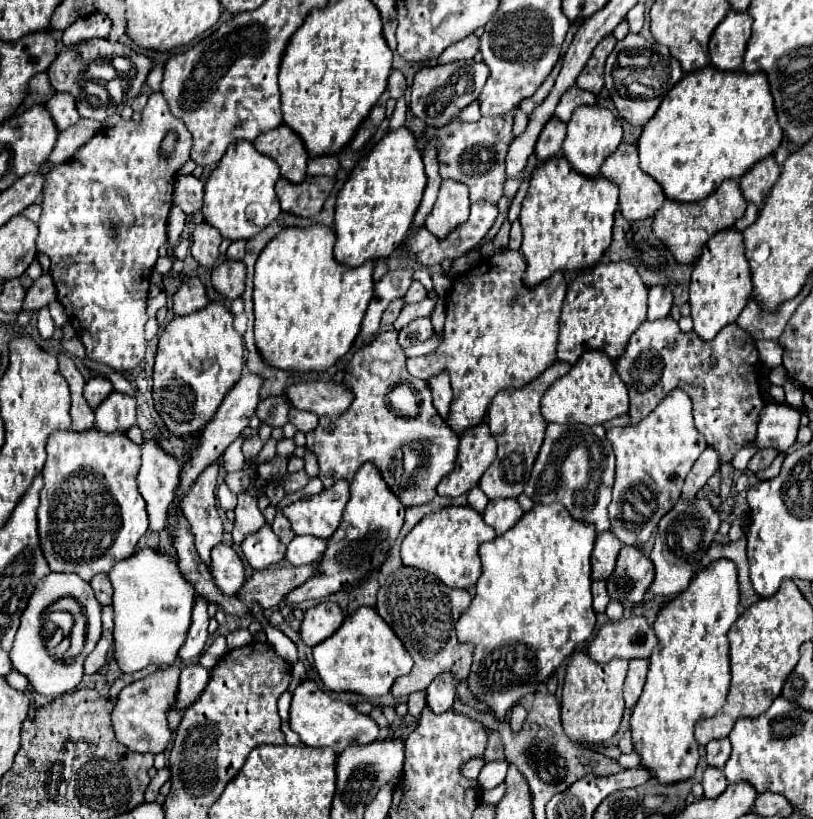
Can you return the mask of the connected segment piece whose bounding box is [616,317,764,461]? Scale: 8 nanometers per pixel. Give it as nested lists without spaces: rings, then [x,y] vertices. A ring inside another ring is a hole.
[[[672,317],[644,321],[630,337],[624,355],[616,361],[616,371],[628,387],[632,423],[644,419],[668,391],[680,387],[694,403],[696,429],[720,453],[720,461],[730,461],[744,443],[756,437],[758,413],[764,407],[756,383],[756,369],[758,351],[746,331],[740,333],[738,329],[736,349],[736,323],[724,327],[712,341],[704,341],[696,333],[682,333]]]

